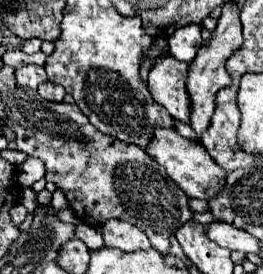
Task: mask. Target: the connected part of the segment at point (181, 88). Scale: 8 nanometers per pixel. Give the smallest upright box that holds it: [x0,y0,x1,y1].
[149,56,189,122]

